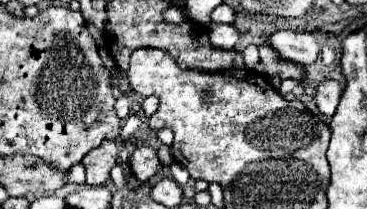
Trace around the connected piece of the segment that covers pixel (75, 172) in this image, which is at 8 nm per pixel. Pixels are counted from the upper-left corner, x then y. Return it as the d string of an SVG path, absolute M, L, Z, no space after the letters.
M82 163L73 166L67 174L67 180L69 180L69 183L83 184L85 183L85 178L86 170Z

